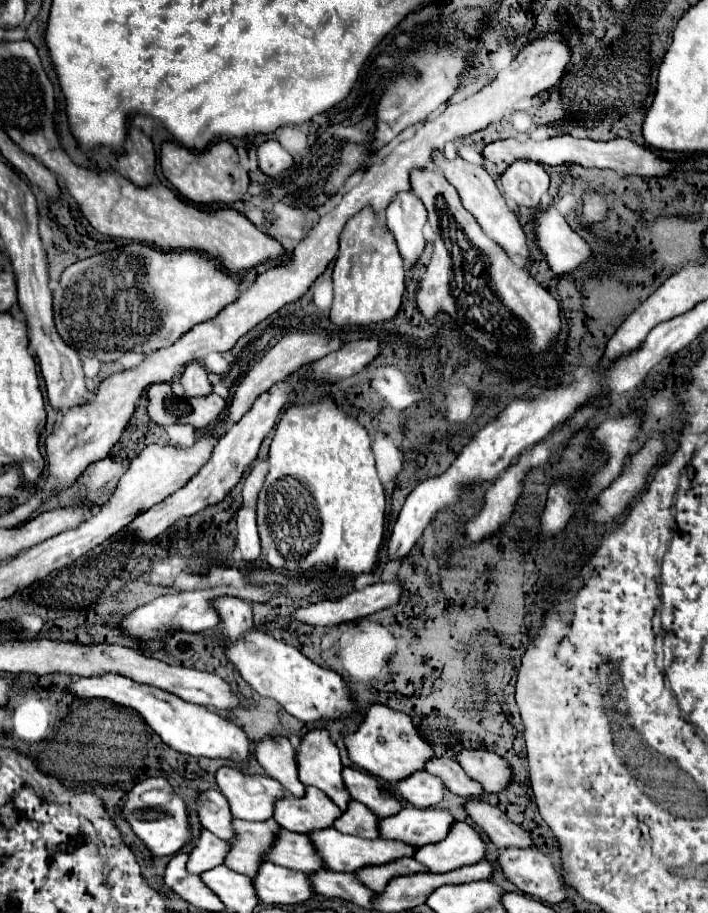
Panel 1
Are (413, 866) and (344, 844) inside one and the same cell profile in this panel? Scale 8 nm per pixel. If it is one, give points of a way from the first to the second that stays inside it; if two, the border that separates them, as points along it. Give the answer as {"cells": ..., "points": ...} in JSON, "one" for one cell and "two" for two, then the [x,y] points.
{"cells":"two","points":[[354,874],[354,872],[357,869],[363,868],[367,865],[382,865],[387,864],[389,861],[399,860],[401,857],[413,856]]}

